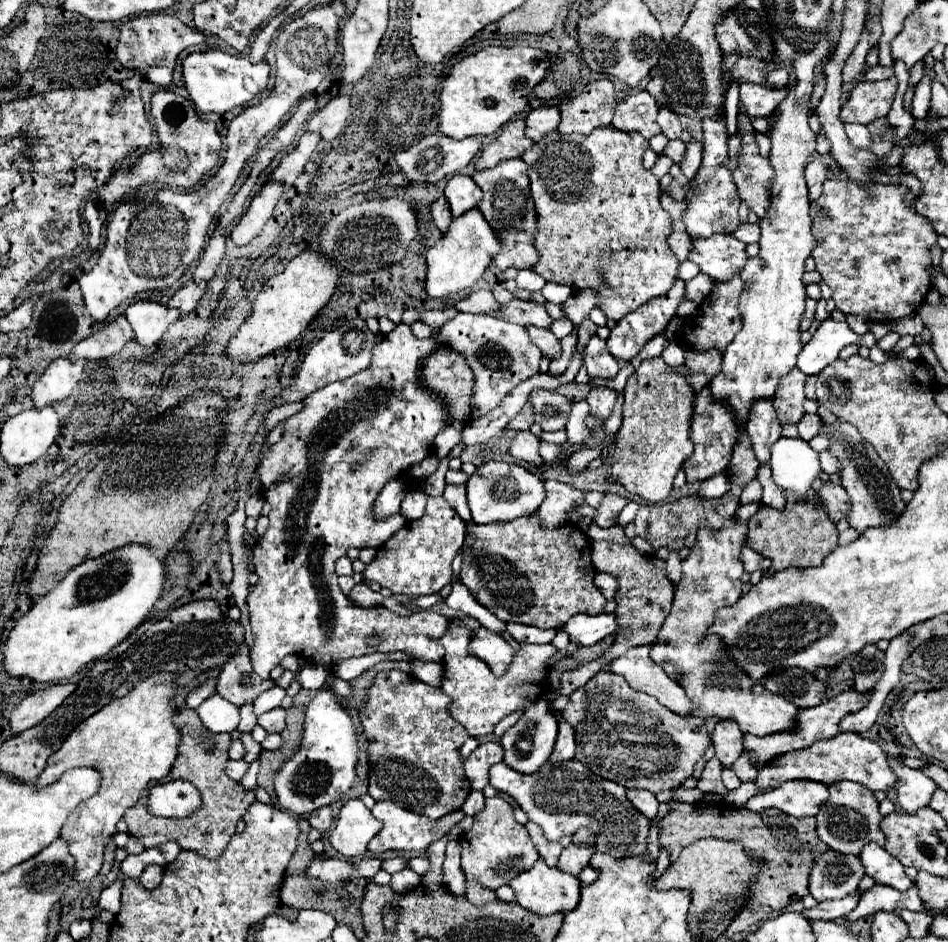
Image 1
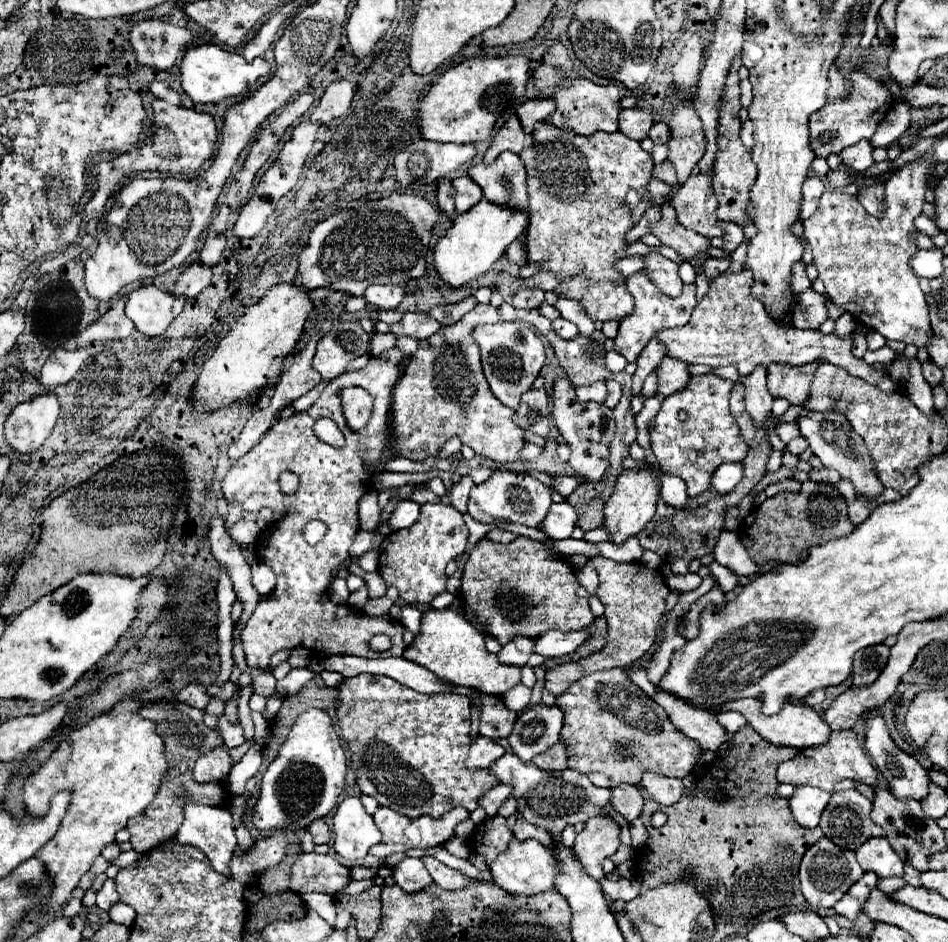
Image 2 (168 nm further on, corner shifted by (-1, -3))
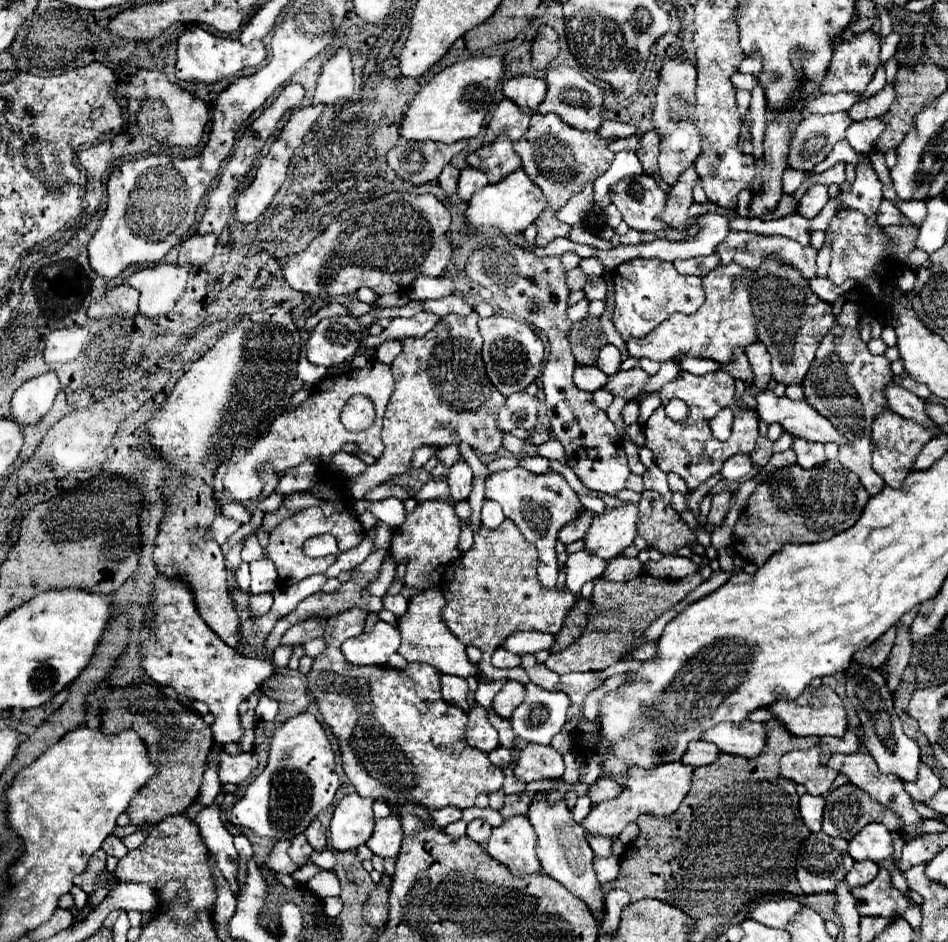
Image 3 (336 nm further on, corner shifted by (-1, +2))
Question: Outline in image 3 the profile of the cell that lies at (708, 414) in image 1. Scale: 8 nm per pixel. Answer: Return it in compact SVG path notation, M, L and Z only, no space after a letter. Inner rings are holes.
M717 370L717 372L705 374L705 376L695 376L695 374L683 372L683 376L675 378L673 382L669 382L669 384L665 384L661 388L661 406L645 422L645 428L643 428L643 434L645 434L645 440L647 440L645 446L649 450L653 450L655 464L663 472L679 474L685 480L689 492L697 490L711 476L719 474L721 466L723 466L723 460L727 460L733 454L749 454L753 450L753 446L755 446L755 440L759 436L759 432L757 432L759 418L757 418L757 414L753 410L743 412L735 404L733 394L735 394L735 380L731 378L729 372ZM673 398L681 398L681 400L687 402L691 414L689 414L689 418L685 422L673 422L665 414L665 404L669 400L673 400ZM723 408L731 408L735 420L733 420L733 430L731 430L729 440L719 444L721 448L717 450L717 446L709 446L709 442L713 442L713 434L711 434L711 428L709 428L709 422Z

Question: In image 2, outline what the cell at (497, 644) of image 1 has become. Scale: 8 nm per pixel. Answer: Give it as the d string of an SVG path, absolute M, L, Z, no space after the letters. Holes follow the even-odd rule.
M445 607L441 611L429 609L427 613L423 613L419 635L409 647L405 647L403 657L431 669L443 681L473 687L481 693L503 695L513 685L521 683L521 669L503 665L499 663L497 655L487 653L483 633L471 627L471 623L467 623L467 619L463 619L463 615L455 607Z

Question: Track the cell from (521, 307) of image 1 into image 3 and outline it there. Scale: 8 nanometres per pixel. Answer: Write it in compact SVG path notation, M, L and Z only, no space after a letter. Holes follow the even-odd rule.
M479 314L445 316L431 332L421 338L401 338L403 352L393 360L395 378L393 396L383 416L383 456L367 472L349 480L349 494L361 500L369 490L389 480L389 476L411 470L413 452L419 446L435 444L469 444L477 454L497 454L503 436L497 428L497 412L505 404L503 394L491 384L481 360Z

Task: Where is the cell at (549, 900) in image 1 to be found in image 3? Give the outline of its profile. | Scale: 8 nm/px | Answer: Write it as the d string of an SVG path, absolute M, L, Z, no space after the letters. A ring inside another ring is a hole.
M525 816L507 818L499 828L493 828L485 850L513 876L531 876L541 872L541 864L535 854L537 836Z

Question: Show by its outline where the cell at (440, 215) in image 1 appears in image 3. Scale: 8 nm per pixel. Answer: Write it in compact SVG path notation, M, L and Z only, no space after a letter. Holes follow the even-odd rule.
M447 164L447 168L443 168L441 176L437 178L439 186L445 190L445 194L447 194L447 196L455 194L455 190L457 190L457 178L459 178L459 170L457 170L457 168L453 168L451 164Z

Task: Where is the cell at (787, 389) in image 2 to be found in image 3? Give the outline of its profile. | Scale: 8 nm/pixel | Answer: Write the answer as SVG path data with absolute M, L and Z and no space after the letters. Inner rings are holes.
M765 260L753 272L751 302L755 304L755 318L759 340L767 346L773 362L773 380L785 386L801 384L819 348L819 342L835 324L831 306L823 304L809 288L809 282L791 266Z

